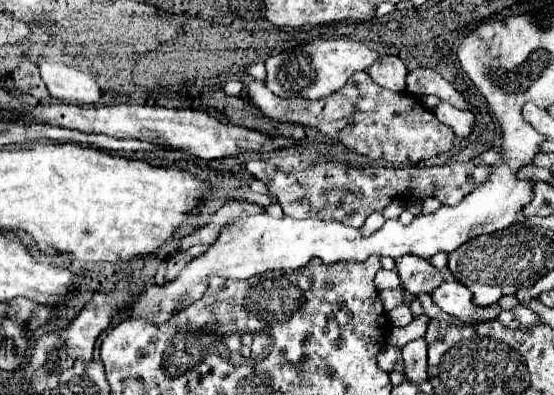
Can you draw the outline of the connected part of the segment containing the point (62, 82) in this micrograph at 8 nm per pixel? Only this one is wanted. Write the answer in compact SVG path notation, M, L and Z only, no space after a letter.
M42 62L40 74L50 90L50 96L56 100L70 104L96 104L102 96L102 90L94 76L84 74L76 68L68 68L56 62Z

